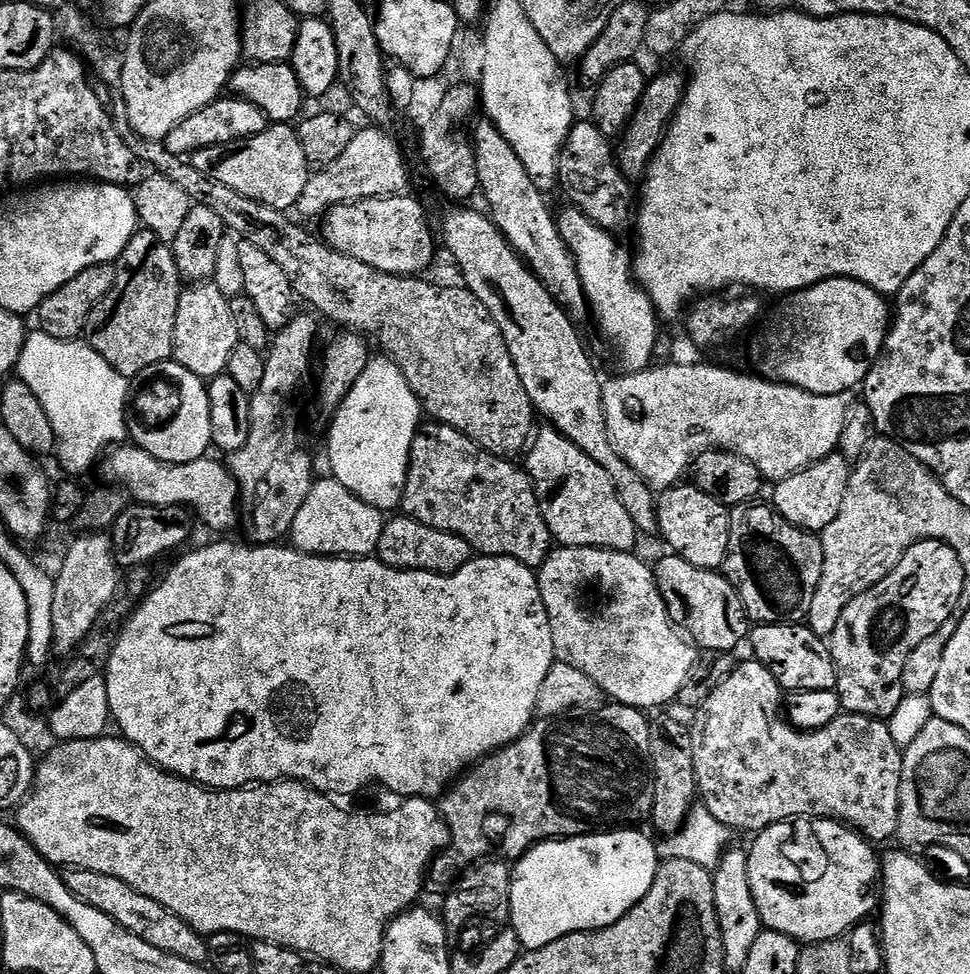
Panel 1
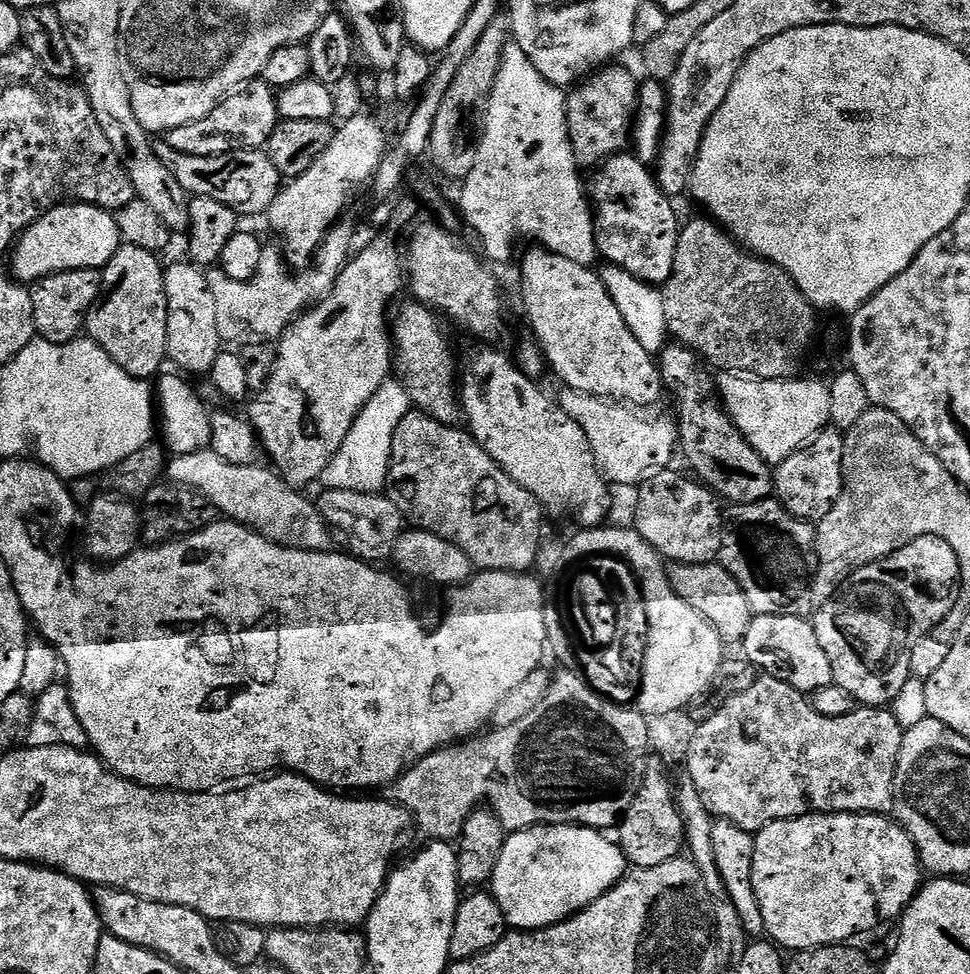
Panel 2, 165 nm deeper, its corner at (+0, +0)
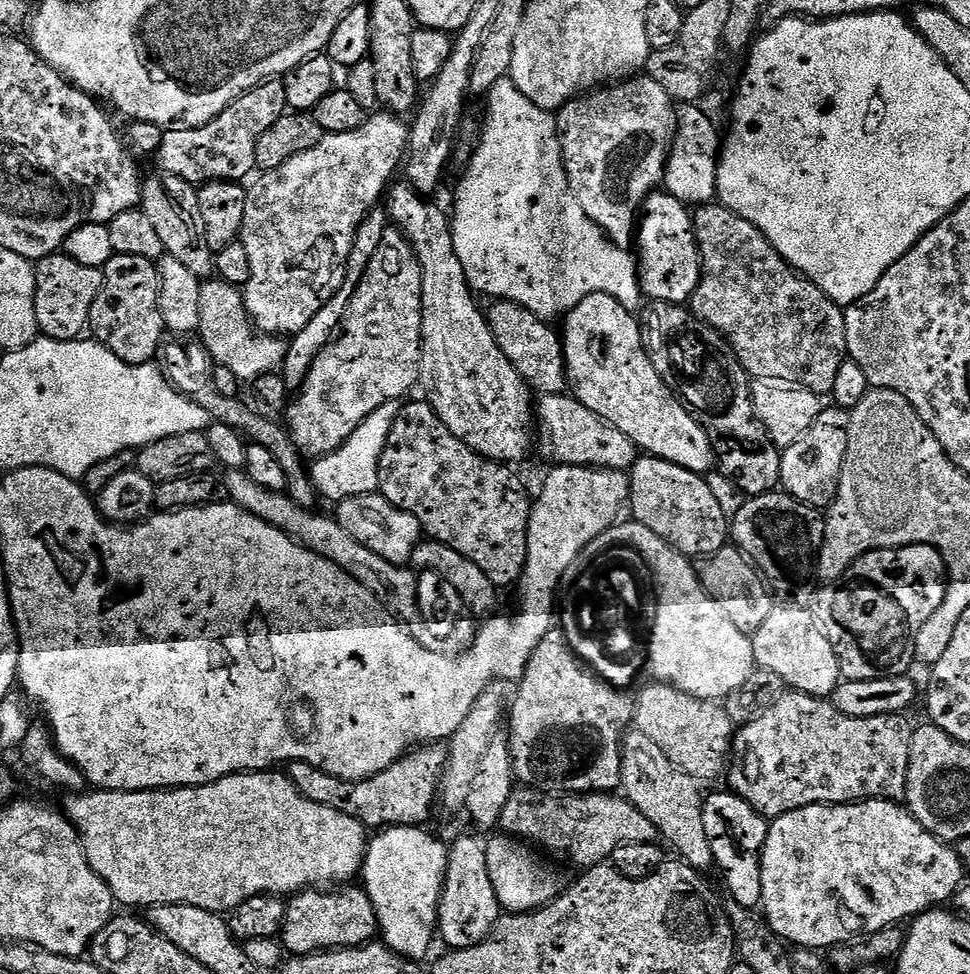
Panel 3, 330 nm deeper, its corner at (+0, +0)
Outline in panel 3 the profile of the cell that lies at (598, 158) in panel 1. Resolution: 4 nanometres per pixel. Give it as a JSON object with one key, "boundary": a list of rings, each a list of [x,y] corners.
{"boundary":[[[657,190],[644,202],[642,215],[638,221],[638,275],[641,293],[649,301],[658,304],[687,305],[694,290],[700,285],[700,248],[696,244],[696,230],[692,227],[692,212],[689,205],[672,197],[665,190]]]}

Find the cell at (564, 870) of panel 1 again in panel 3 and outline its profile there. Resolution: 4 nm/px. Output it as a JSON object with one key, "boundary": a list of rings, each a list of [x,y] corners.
{"boundary":[[[509,834],[493,835],[486,844],[486,866],[490,870],[490,882],[494,882],[494,894],[498,894],[498,902],[505,913],[534,912],[546,904],[552,903],[562,891],[560,876],[552,868],[547,868],[534,853],[527,843],[521,842],[517,837]]]}

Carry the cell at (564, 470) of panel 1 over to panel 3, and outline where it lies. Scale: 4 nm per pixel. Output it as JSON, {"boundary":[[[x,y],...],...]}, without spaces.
{"boundary":[[[407,182],[393,183],[386,192],[387,219],[401,235],[408,240],[416,255],[422,274],[422,338],[420,339],[420,379],[419,387],[424,387],[427,403],[438,414],[438,418],[467,448],[472,448],[487,460],[512,462],[524,460],[528,451],[534,448],[534,432],[528,427],[534,424],[534,396],[527,382],[514,370],[514,366],[502,354],[498,342],[488,325],[487,315],[476,305],[477,297],[468,285],[466,270],[458,262],[454,251],[452,222],[431,199],[425,198]]]}

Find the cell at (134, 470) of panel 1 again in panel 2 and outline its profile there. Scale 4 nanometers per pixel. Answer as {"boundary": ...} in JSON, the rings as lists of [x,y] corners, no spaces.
{"boundary":[[[205,450],[194,454],[172,456],[166,465],[166,476],[171,483],[190,486],[206,494],[206,498],[210,498],[210,502],[216,507],[221,517],[241,524],[243,528],[249,528],[250,531],[257,532],[259,536],[265,536],[270,542],[281,544],[284,548],[297,548],[307,552],[329,551],[333,547],[334,532],[324,521],[324,515],[321,514],[319,507],[313,501],[311,504],[304,497],[303,491],[289,486],[283,476],[277,474],[271,467],[268,467],[269,469],[260,467],[259,463],[250,466],[234,466],[234,462],[226,462],[226,458],[218,458],[218,454]]]}

